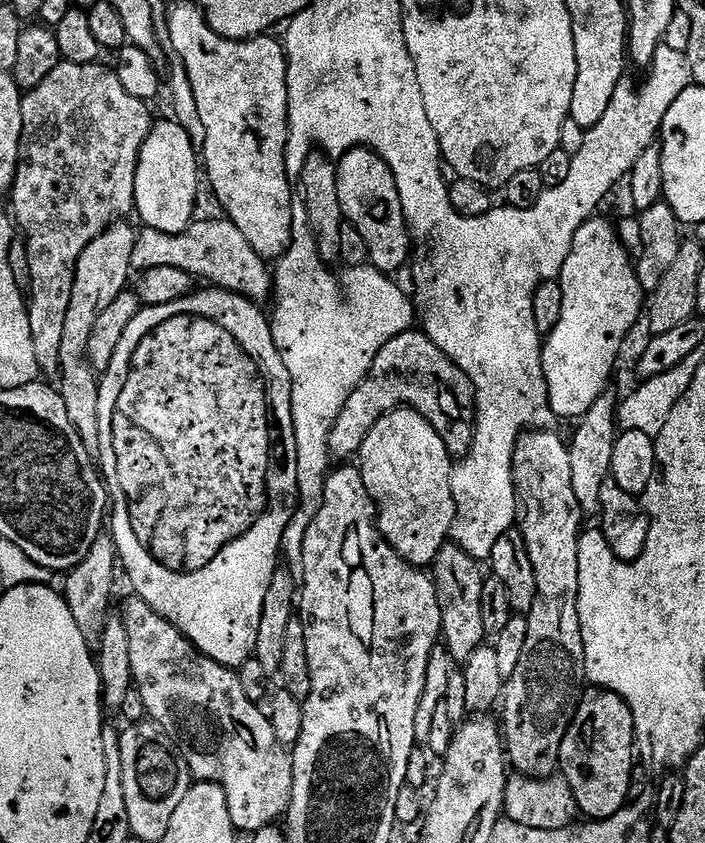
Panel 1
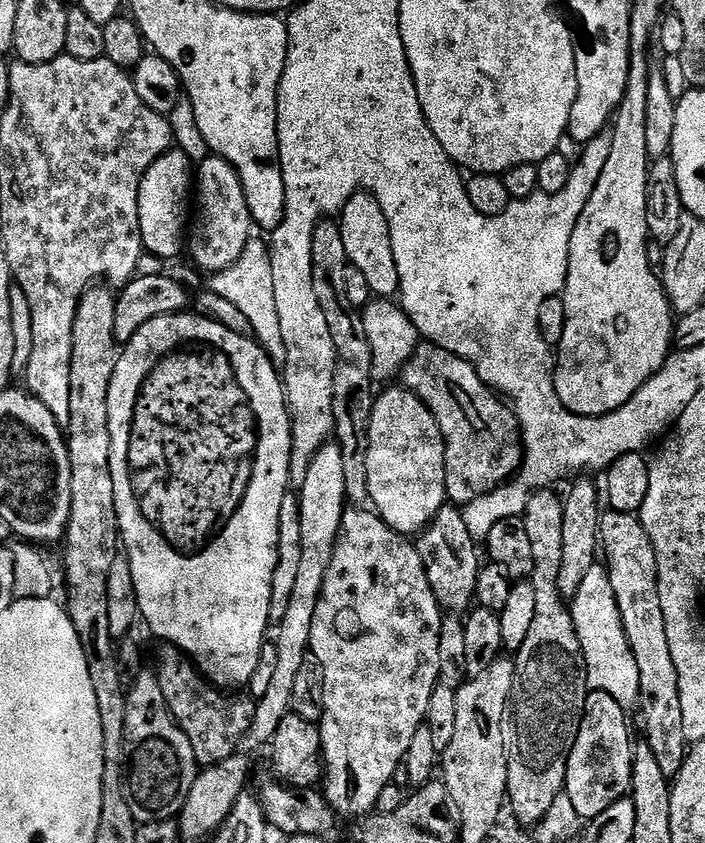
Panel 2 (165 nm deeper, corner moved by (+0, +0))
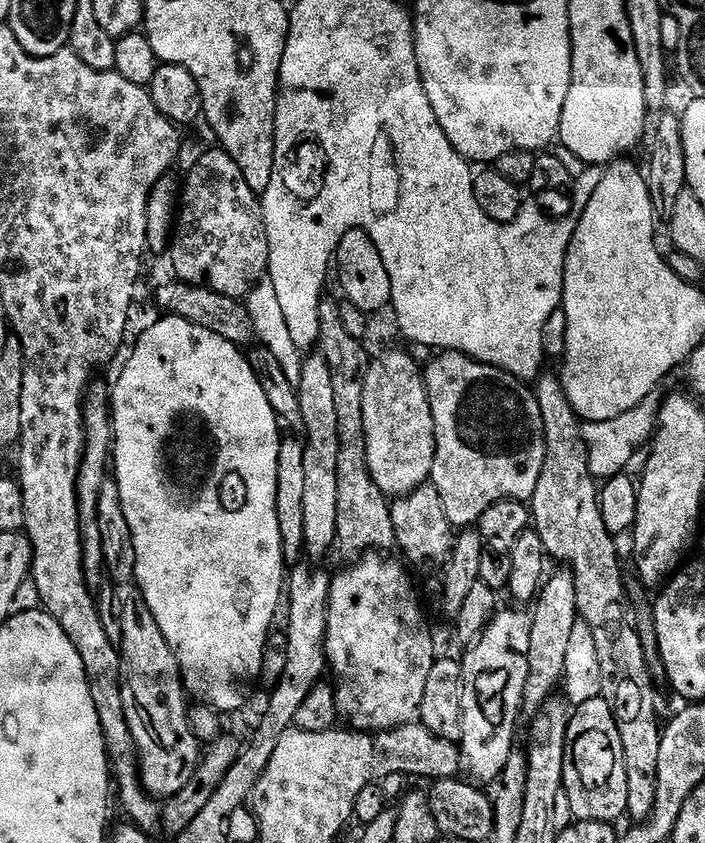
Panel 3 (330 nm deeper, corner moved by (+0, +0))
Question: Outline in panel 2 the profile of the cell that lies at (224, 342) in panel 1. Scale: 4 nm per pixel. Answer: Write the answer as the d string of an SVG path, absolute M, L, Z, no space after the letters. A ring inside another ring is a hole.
M189 310L189 311L186 311L186 312L175 312L175 313L174 313L174 314L170 314L170 315L169 315L169 316L163 316L163 317L162 317L162 318L150 318L150 322L146 322L146 326L141 326L141 328L140 328L140 329L139 329L139 330L138 330L138 334L134 334L134 338L130 338L130 342L129 342L129 343L128 343L128 344L126 344L126 345L123 345L123 347L121 347L121 348L120 348L120 357L119 357L119 358L118 358L118 362L117 362L117 363L116 363L116 365L115 365L115 366L114 366L114 378L110 378L110 394L106 394L106 414L107 414L107 415L108 415L108 418L109 418L109 421L110 421L110 478L114 478L114 506L115 506L115 507L116 507L116 517L117 517L117 518L118 518L118 522L119 522L119 523L120 523L120 539L121 539L121 541L122 541L122 548L123 548L123 551L124 551L124 552L125 552L125 553L126 553L126 555L127 555L127 558L128 558L128 561L129 561L129 562L130 562L130 574L134 574L134 590L138 590L138 606L139 606L139 607L140 607L140 615L141 615L141 617L142 617L142 620L143 620L143 623L144 623L144 624L145 624L145 625L146 625L146 624L147 624L147 623L148 623L148 628L149 628L149 630L150 630L150 631L152 631L152 632L153 632L153 634L154 634L154 635L156 635L156 636L157 636L157 638L158 638L158 639L160 639L160 640L164 640L164 641L160 641L160 642L167 642L167 643L168 643L168 644L169 644L169 645L171 645L171 647L173 647L173 648L180 648L180 649L182 649L182 651L184 651L184 652L185 652L185 653L186 653L186 655L187 655L187 656L188 656L188 659L189 659L189 660L191 660L191 661L193 661L193 662L195 662L195 663L196 663L196 664L197 664L197 665L198 665L198 667L199 667L199 669L200 669L200 672L201 672L201 673L202 673L202 675L203 675L203 676L205 676L205 677L206 677L206 678L207 678L207 679L208 679L208 680L209 680L209 681L210 681L210 683L211 683L211 684L215 684L215 685L216 685L216 687L217 687L217 688L219 688L219 689L221 689L221 690L240 690L240 689L243 689L243 688L244 688L244 687L245 687L245 686L248 686L248 685L249 685L249 684L250 684L250 682L251 682L251 678L252 678L252 677L253 677L253 675L254 675L254 670L256 670L256 669L257 669L257 667L258 667L258 662L259 662L259 654L260 654L260 651L261 651L261 650L262 650L262 648L263 648L263 646L264 646L264 644L265 644L265 641L266 641L266 637L267 637L267 636L268 636L268 635L266 635L266 634L267 634L267 632L268 632L268 628L269 628L269 632L270 632L270 621L269 621L269 618L268 618L268 615L269 615L269 614L270 614L270 590L271 590L271 589L272 589L272 583L273 583L273 582L274 582L274 566L278 566L278 518L279 518L279 516L280 516L280 515L281 515L281 514L282 514L282 498L286 498L286 497L287 497L287 496L289 496L289 495L290 495L290 485L291 485L291 484L292 484L292 475L291 475L291 474L290 474L290 462L291 462L291 461L292 461L292 413L291 413L291 412L289 412L289 410L288 410L288 398L287 398L287 396L285 396L285 394L284 394L284 381L283 381L283 379L282 379L282 376L281 376L281 373L280 373L280 372L279 372L279 371L278 371L278 368L277 368L277 365L275 365L275 364L273 364L273 362L272 362L272 359L270 359L270 357L268 357L268 356L267 356L267 355L266 355L266 353L264 353L264 348L263 348L263 346L261 346L261 344L260 344L260 341L259 341L259 340L257 340L257 339L255 339L255 338L253 338L253 337L252 337L252 336L243 336L243 335L242 335L242 334L236 334L236 333L235 333L235 332L234 332L234 330L230 330L230 329L229 329L229 328L227 328L227 327L226 327L226 326L222 326L222 325L221 325L221 324L219 324L219 323L218 323L218 322L214 322L214 321L213 321L213 320L211 320L211 319L210 319L210 318L206 318L206 317L205 317L205 316L197 316L197 315L196 315L196 313L195 313L195 311L192 311L192 310ZM227 520L228 520L228 525L226 525L226 526L225 526L225 528L224 528L224 529L222 529L222 530L221 530L221 532L220 532L220 537L218 537L218 538L217 538L217 540L216 540L216 541L214 541L214 542L213 542L213 544L212 544L212 545L210 545L210 546L209 546L209 548L204 548L204 547L206 547L206 546L207 546L207 544L208 544L208 539L210 539L210 538L211 538L211 536L212 536L212 535L214 535L214 534L215 534L215 532L216 532L216 531L218 531L218 530L219 530L219 528L220 528L220 527L222 527L222 526L223 526L223 524L224 524L224 523L226 523L226 522L227 522Z

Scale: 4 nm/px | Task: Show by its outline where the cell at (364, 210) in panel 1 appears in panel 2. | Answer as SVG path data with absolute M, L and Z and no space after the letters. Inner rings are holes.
M355 192L350 202L346 202L346 206L338 213L338 223L342 230L342 242L346 242L349 265L362 270L366 282L370 282L373 297L395 297L400 290L398 262L394 262L388 219L375 196L371 192Z

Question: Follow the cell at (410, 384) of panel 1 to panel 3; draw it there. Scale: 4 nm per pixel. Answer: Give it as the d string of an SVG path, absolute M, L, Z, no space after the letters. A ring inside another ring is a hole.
M441 351L427 361L423 373L436 427L436 457L430 483L442 494L442 507L453 529L468 530L479 525L482 514L499 500L531 501L546 462L542 410L535 391L519 376L483 364L465 352Z

